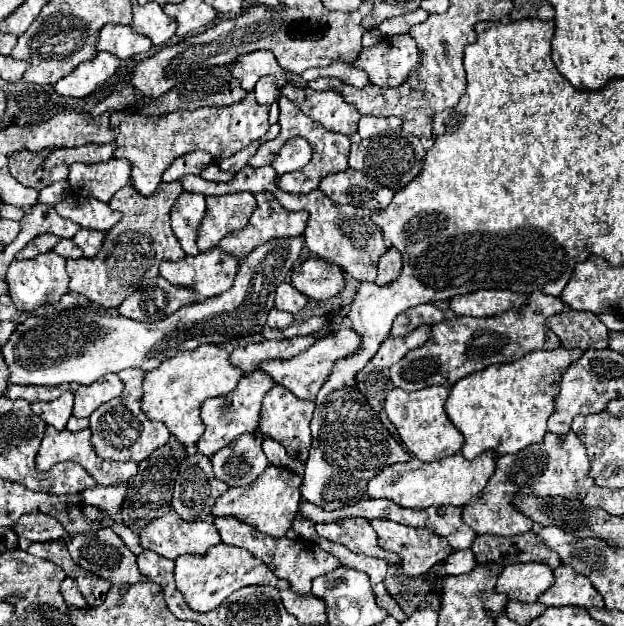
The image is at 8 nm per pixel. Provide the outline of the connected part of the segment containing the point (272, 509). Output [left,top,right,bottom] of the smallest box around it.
[212,465,302,537]

